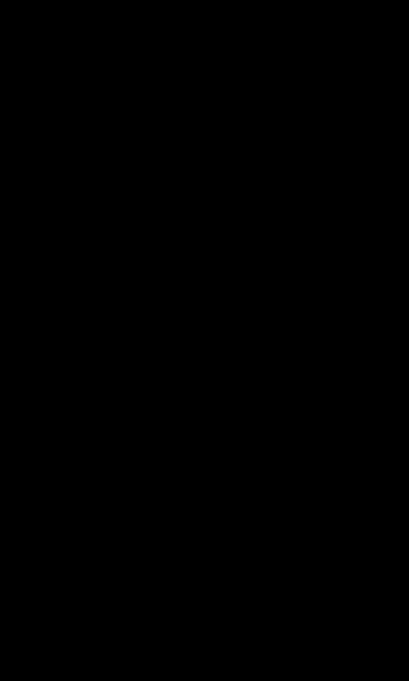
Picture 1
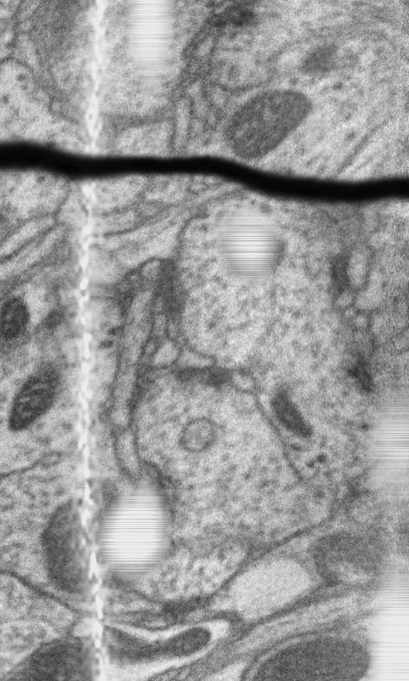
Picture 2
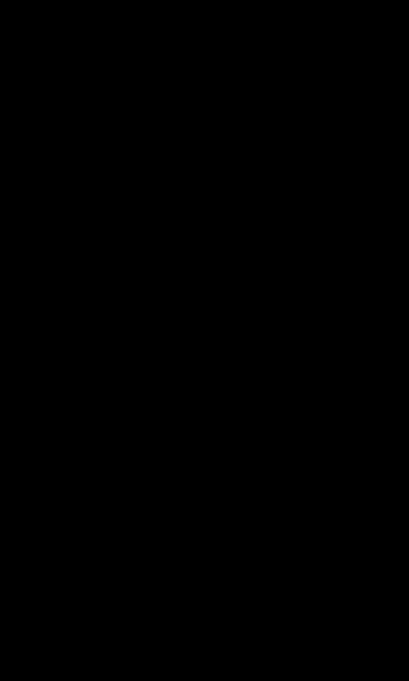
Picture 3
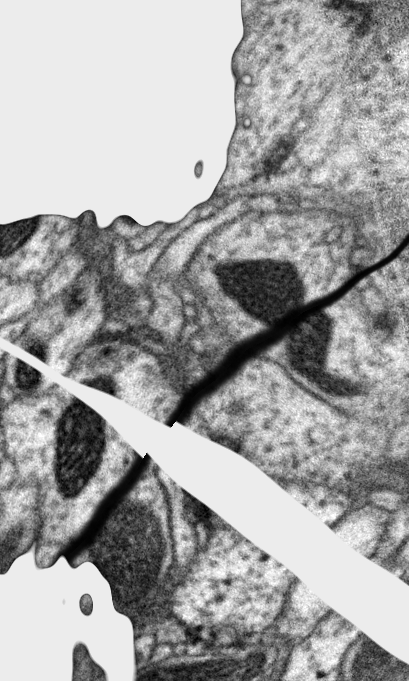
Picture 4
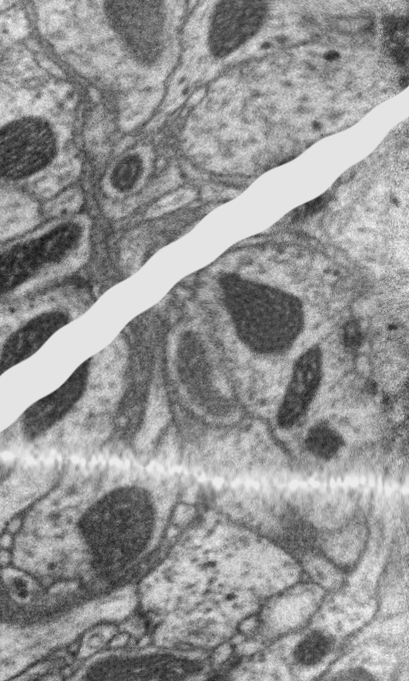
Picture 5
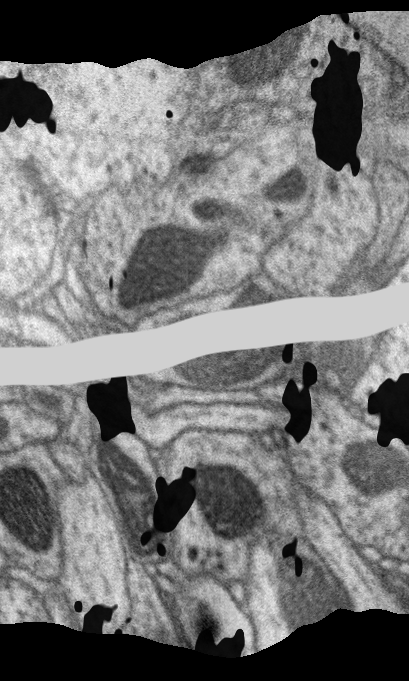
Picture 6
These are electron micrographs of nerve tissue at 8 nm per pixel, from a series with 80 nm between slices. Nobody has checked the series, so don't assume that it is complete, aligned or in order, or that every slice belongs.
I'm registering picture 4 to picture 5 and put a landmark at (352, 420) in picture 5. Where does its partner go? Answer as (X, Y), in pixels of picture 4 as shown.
(384, 356)

